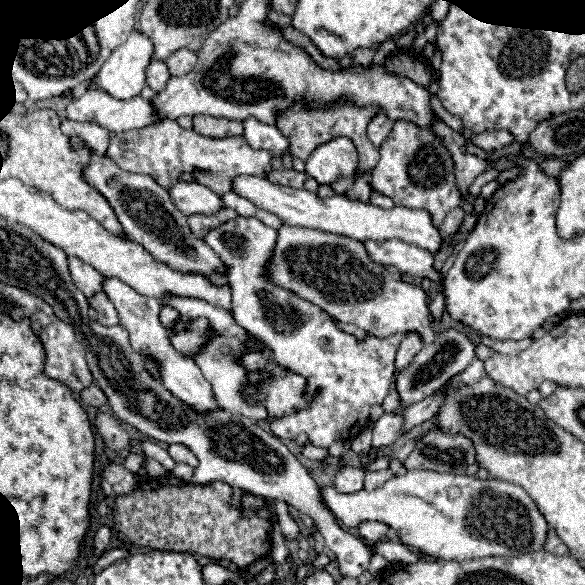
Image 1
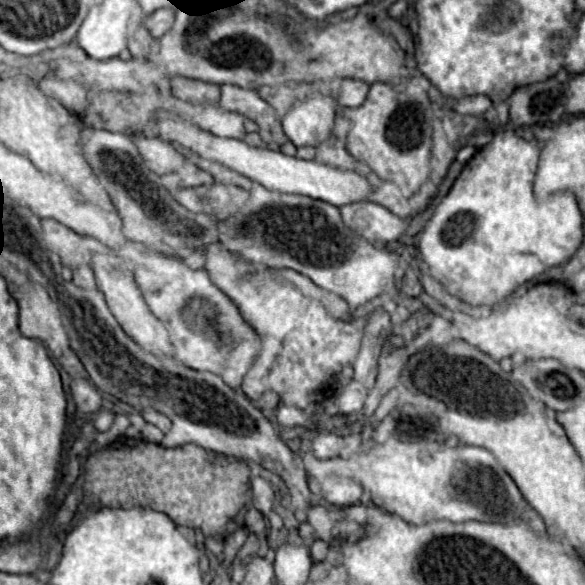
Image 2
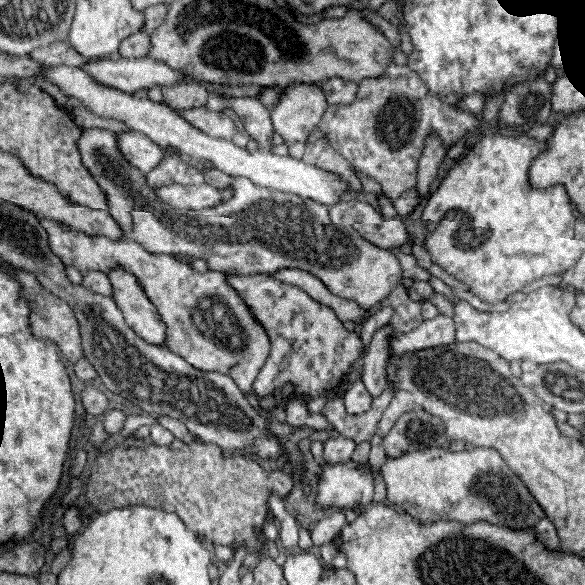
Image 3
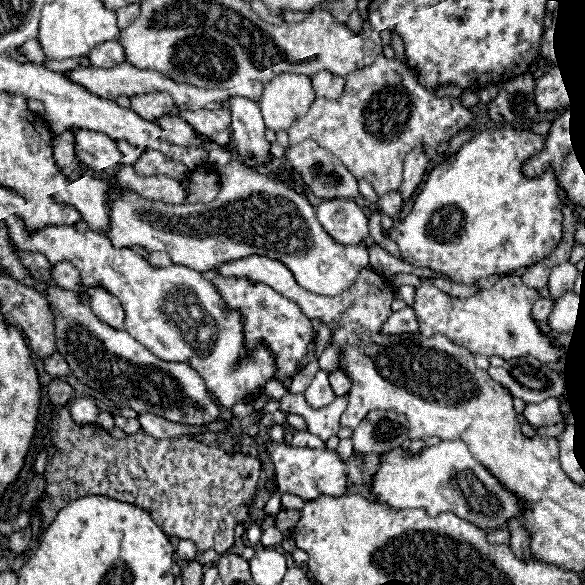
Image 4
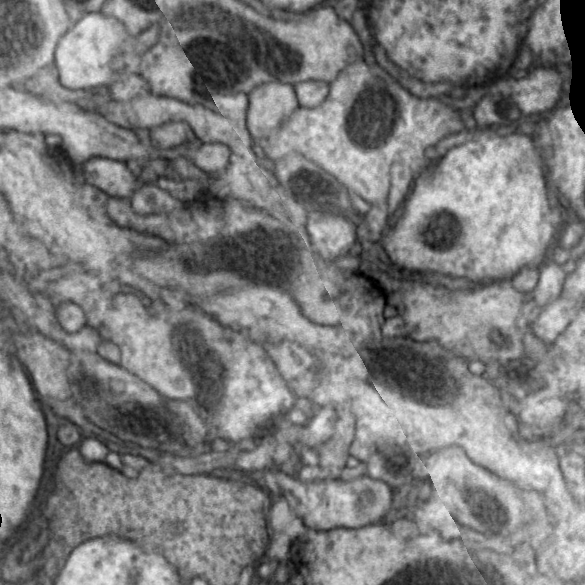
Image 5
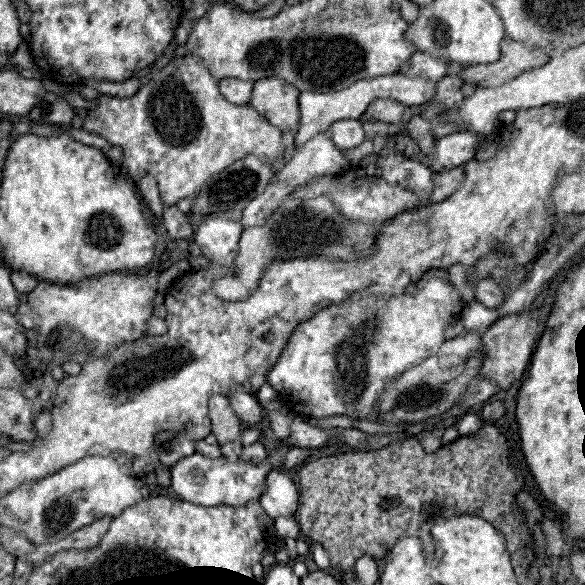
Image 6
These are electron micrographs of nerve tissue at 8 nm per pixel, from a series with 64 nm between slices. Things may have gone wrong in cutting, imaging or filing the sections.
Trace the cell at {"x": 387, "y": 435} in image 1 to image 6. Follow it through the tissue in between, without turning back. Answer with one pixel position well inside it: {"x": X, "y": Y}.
{"x": 247, "y": 408}

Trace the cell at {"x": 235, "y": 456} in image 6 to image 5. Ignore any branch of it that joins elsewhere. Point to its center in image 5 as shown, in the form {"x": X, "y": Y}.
{"x": 333, "y": 456}

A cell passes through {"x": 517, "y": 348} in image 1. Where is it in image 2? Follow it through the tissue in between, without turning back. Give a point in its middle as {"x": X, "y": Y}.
{"x": 438, "y": 293}

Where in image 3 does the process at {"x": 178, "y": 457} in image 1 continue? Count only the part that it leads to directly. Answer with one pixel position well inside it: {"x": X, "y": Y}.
{"x": 178, "y": 429}

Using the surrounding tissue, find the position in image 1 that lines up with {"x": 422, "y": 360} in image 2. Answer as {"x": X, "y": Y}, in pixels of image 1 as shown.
{"x": 448, "y": 395}

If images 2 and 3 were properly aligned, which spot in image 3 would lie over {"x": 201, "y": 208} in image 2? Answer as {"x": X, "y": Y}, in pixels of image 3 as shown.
{"x": 191, "y": 207}

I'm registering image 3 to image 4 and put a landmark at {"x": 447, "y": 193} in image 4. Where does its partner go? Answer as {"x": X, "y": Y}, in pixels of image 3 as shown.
{"x": 459, "y": 199}

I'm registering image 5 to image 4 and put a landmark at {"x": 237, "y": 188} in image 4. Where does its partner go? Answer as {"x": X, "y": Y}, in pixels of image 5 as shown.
{"x": 237, "y": 222}

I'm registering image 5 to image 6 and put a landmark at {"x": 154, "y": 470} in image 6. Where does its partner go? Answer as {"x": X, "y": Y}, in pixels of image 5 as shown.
{"x": 408, "y": 493}

